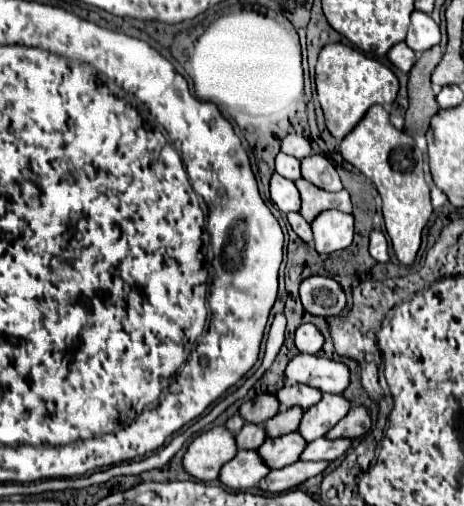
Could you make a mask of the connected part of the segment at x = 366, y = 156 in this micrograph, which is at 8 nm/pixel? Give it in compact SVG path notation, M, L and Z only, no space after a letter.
M371 106L363 120L353 128L353 132L343 138L339 152L349 164L361 170L377 186L377 192L383 200L381 212L385 220L385 230L391 238L395 256L403 264L413 264L421 246L423 226L433 214L429 188L423 176L421 150L415 146L411 136L393 128L393 124L389 122L389 114L383 110L383 106Z

